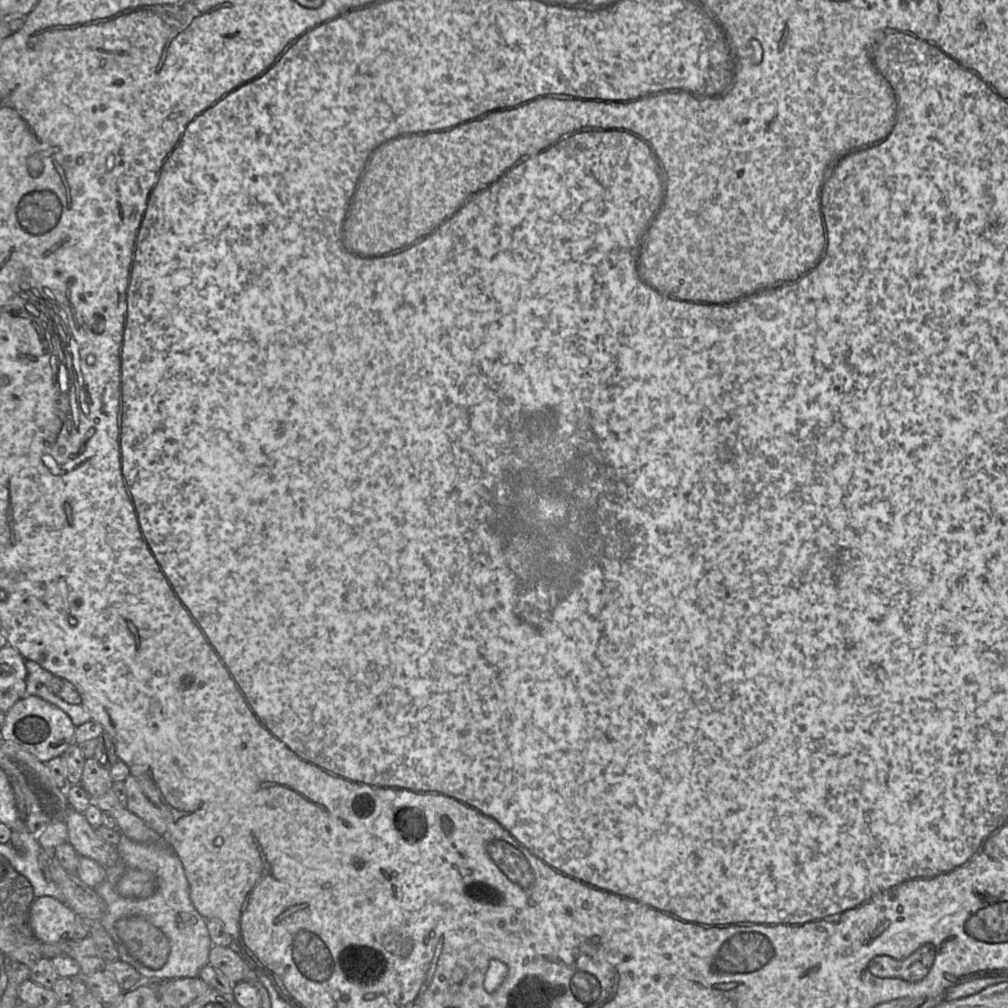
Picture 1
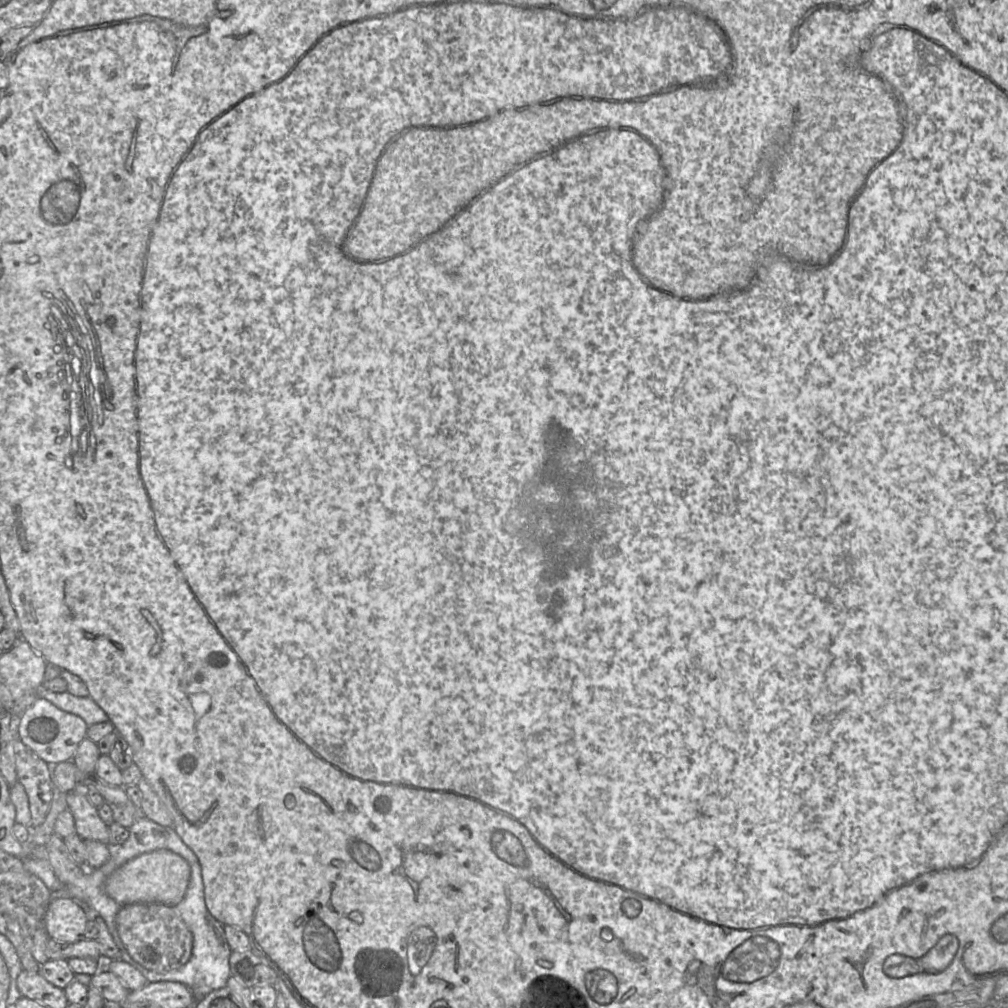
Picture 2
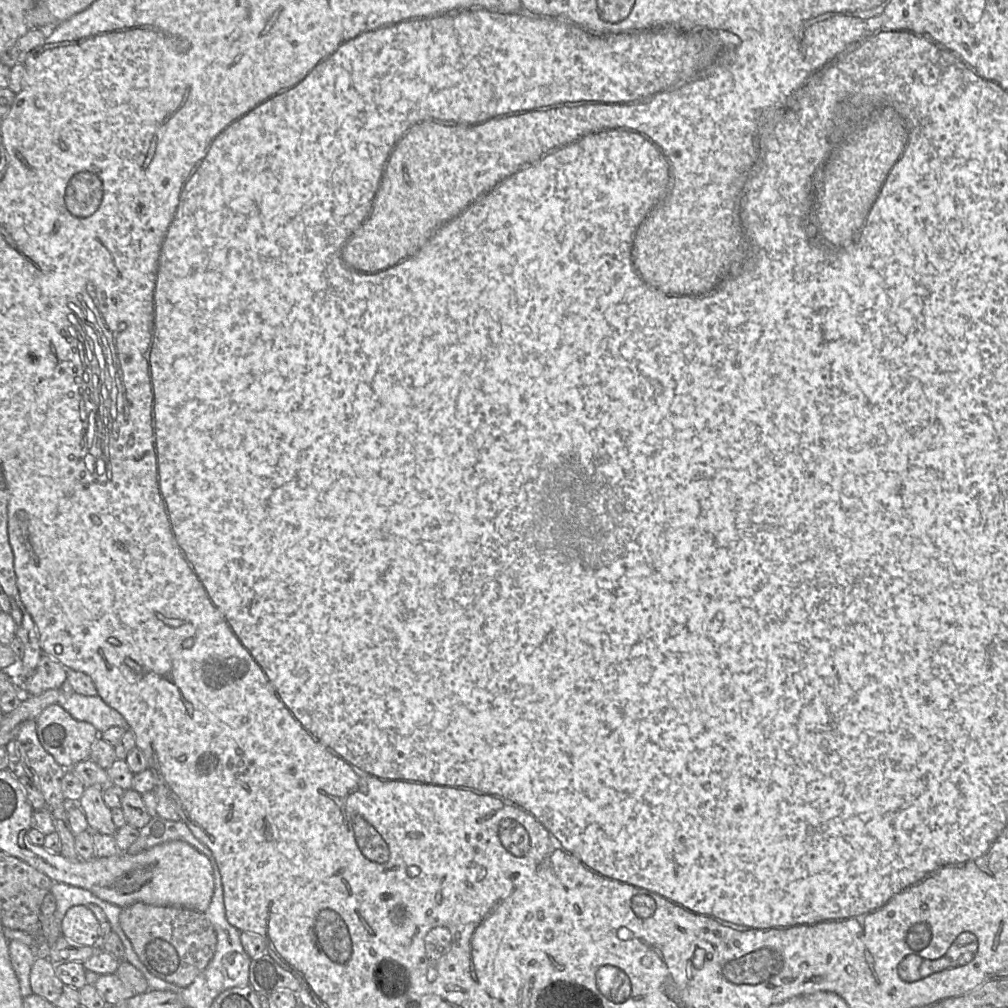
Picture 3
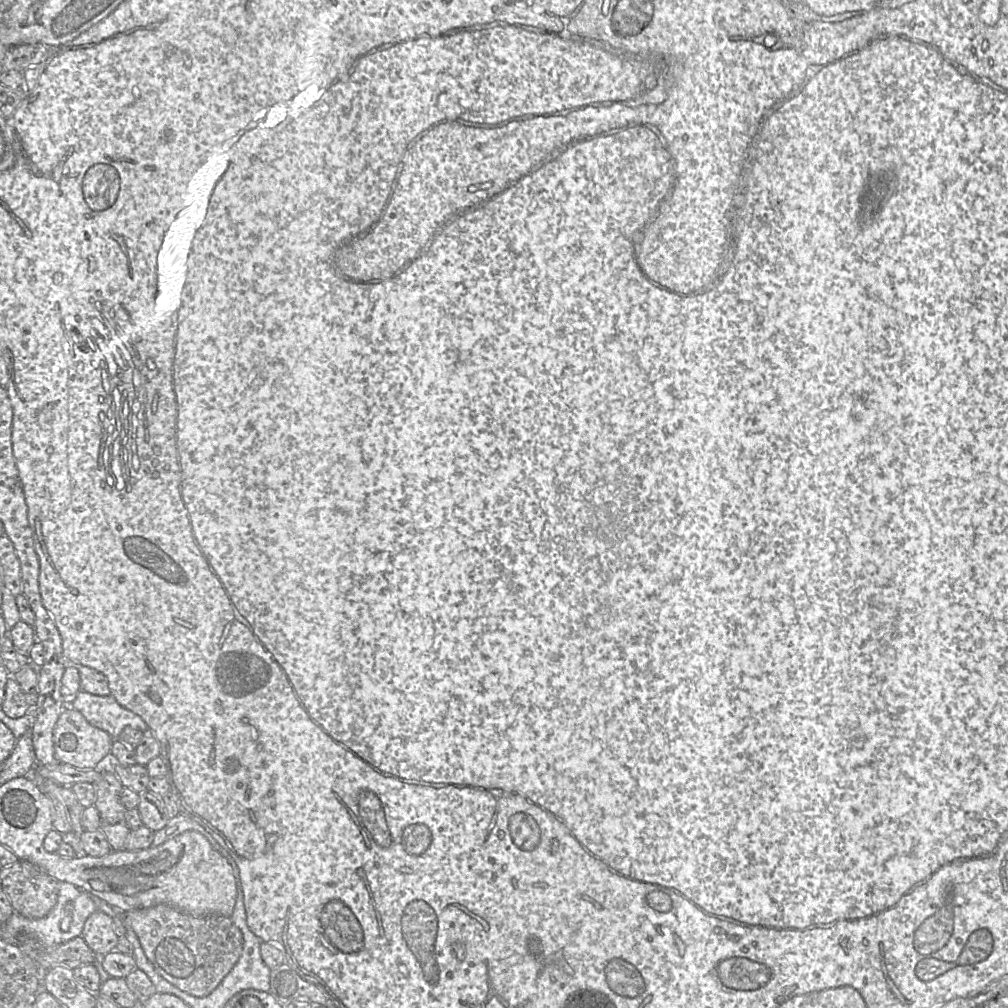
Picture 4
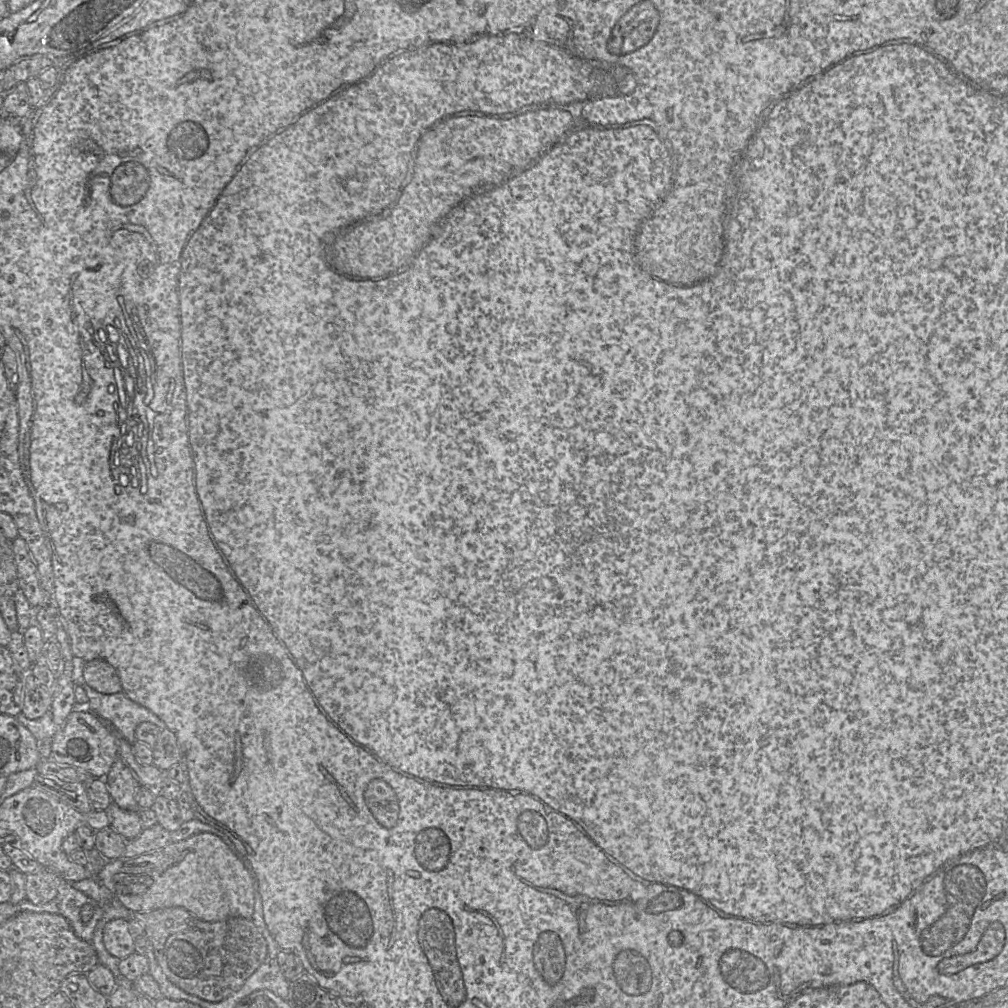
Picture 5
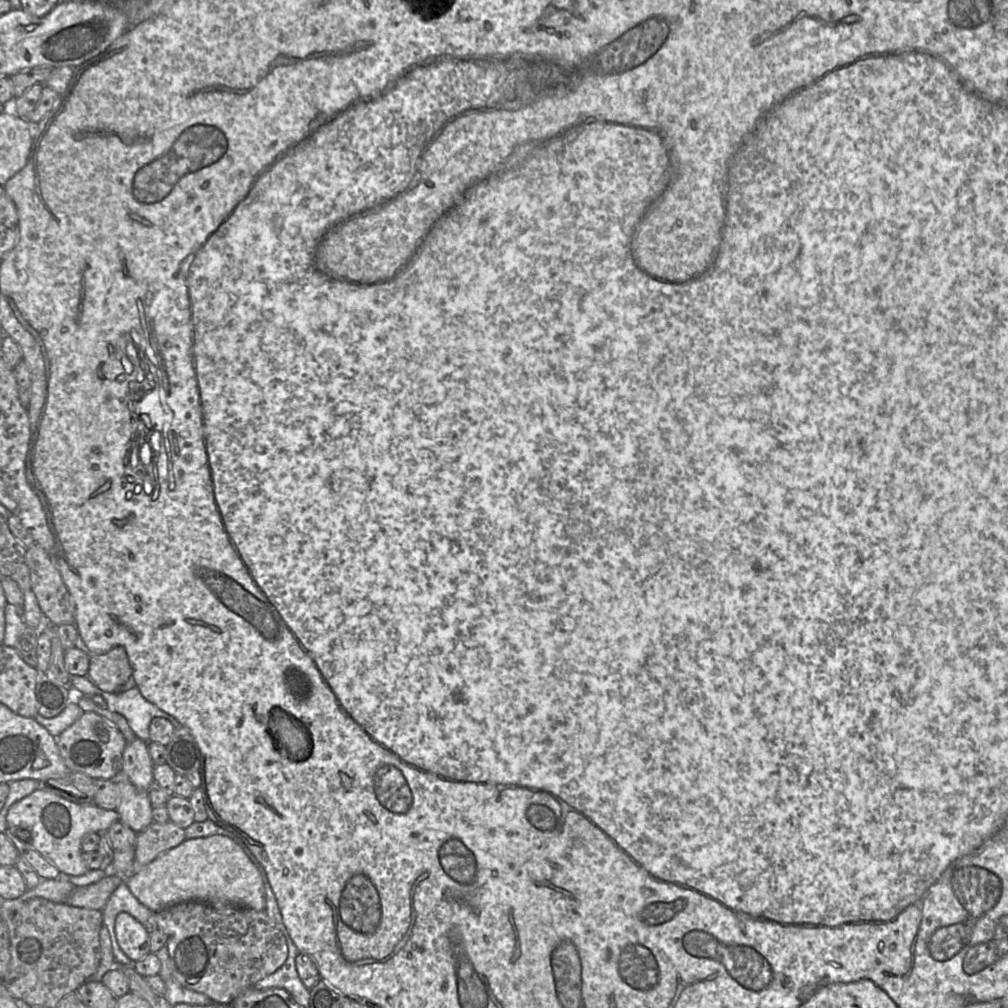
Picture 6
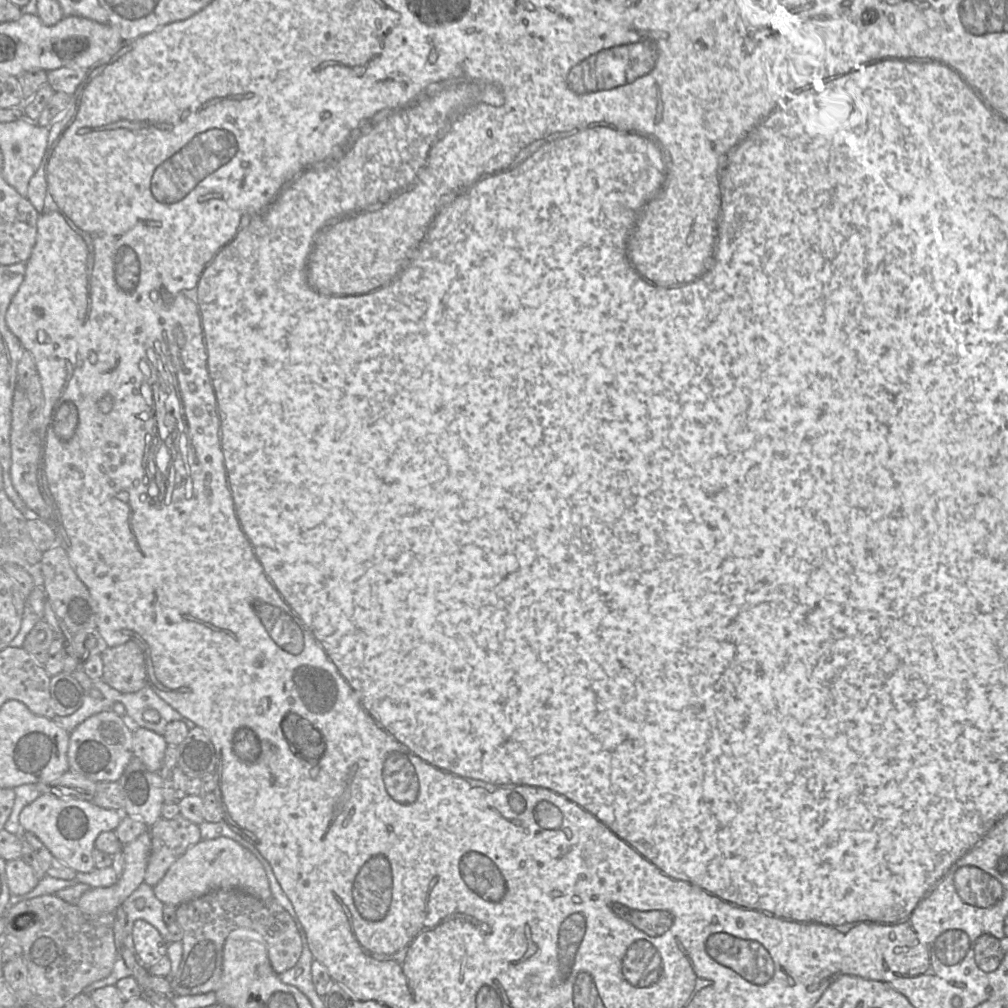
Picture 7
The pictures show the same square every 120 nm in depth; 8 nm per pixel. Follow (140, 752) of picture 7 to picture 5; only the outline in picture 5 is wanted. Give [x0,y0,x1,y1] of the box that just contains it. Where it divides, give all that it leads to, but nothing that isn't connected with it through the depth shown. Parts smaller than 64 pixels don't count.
[104,758,140,811]

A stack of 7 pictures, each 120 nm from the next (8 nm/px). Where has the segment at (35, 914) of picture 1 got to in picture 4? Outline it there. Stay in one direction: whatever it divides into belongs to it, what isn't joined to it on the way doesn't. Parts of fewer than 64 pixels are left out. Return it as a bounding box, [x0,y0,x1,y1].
[81,911,119,955]

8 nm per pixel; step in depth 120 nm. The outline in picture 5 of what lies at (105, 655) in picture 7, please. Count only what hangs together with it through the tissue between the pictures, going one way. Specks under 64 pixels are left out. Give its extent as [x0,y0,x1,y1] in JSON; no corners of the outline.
[82,659,122,694]

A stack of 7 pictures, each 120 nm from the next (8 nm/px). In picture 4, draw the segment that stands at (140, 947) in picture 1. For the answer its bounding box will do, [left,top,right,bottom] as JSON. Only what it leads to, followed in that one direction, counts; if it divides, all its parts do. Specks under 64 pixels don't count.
[126,905,244,997]

